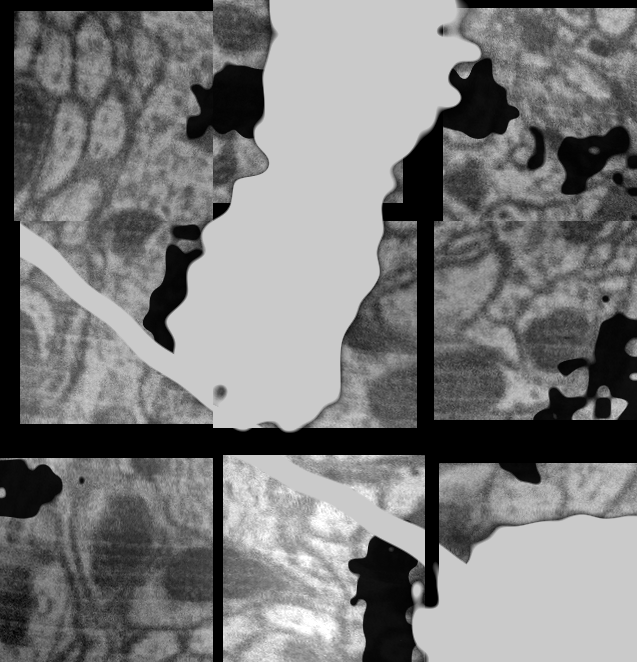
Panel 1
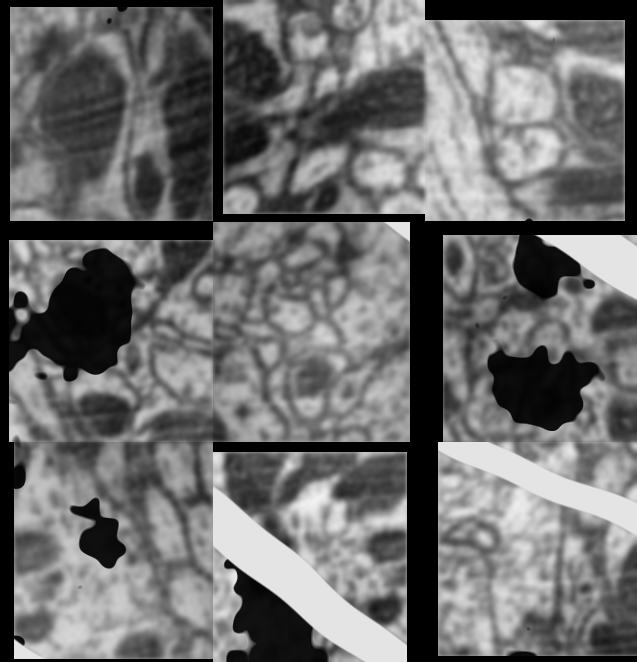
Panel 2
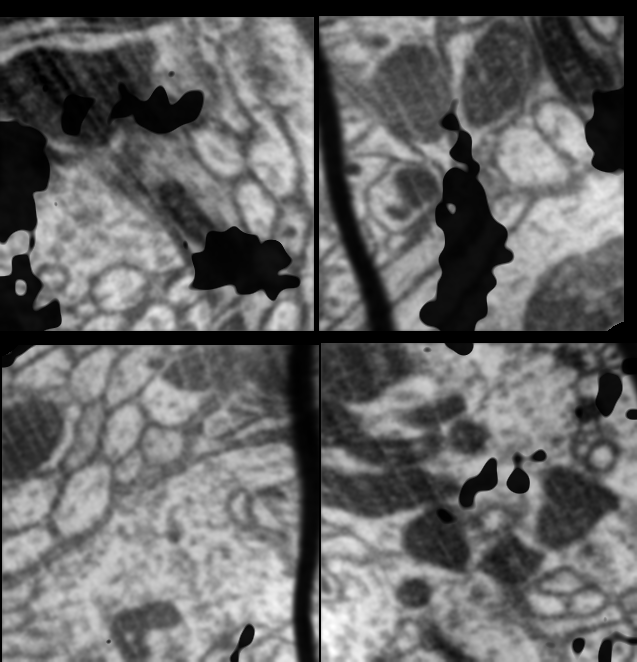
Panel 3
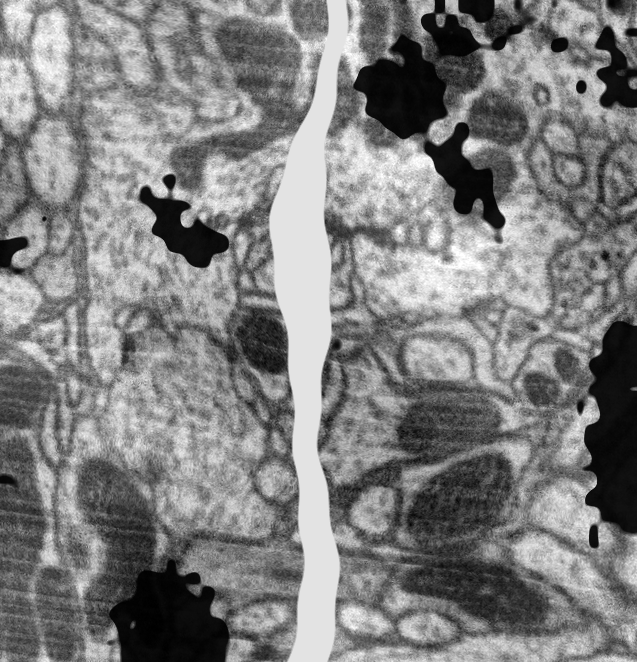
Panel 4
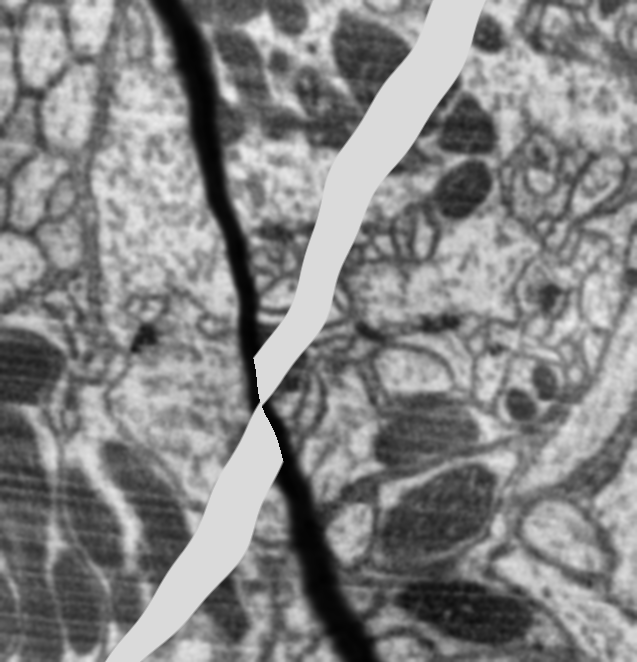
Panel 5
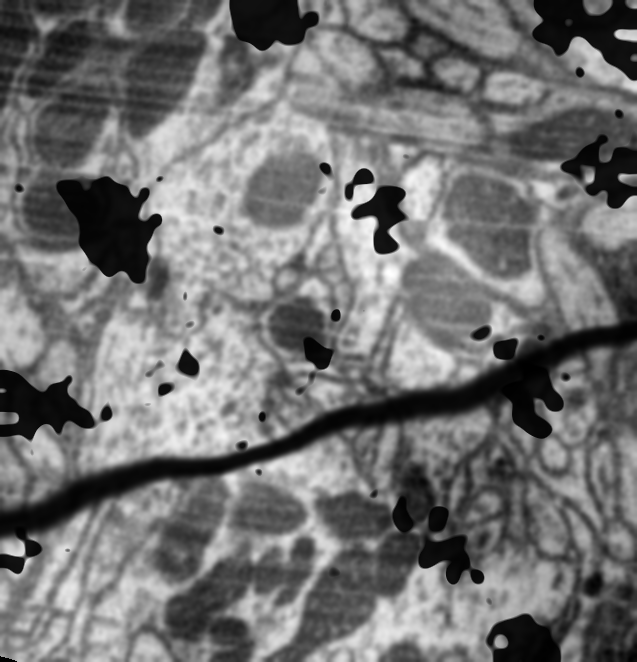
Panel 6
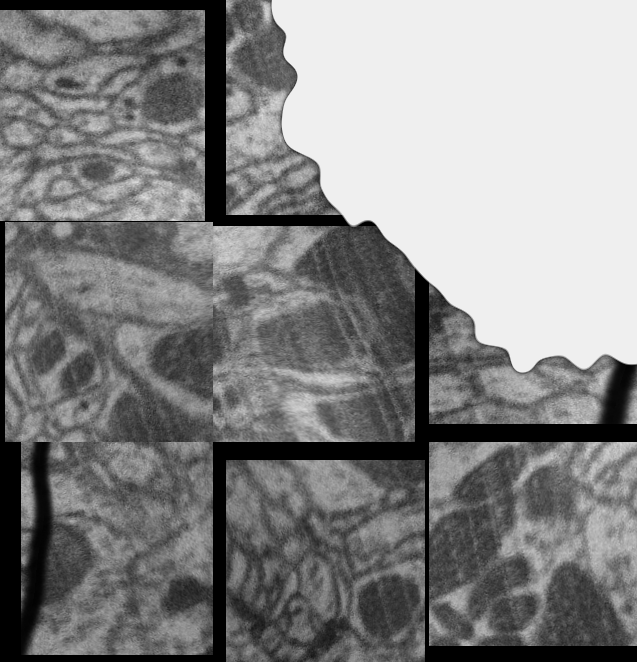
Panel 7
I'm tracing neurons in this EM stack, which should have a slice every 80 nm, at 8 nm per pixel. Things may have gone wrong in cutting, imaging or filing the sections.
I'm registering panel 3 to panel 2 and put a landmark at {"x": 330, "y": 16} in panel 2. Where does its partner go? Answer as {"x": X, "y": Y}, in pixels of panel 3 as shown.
{"x": 131, "y": 308}

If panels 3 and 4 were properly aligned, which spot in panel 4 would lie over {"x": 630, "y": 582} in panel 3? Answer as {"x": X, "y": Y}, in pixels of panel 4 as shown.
{"x": 567, "y": 213}

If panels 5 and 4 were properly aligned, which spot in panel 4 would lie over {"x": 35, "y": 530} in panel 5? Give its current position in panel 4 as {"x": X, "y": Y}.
{"x": 22, "y": 551}

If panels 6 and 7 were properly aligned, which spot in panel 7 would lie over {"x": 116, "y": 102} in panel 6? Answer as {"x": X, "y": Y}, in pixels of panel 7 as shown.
{"x": 332, "y": 291}

